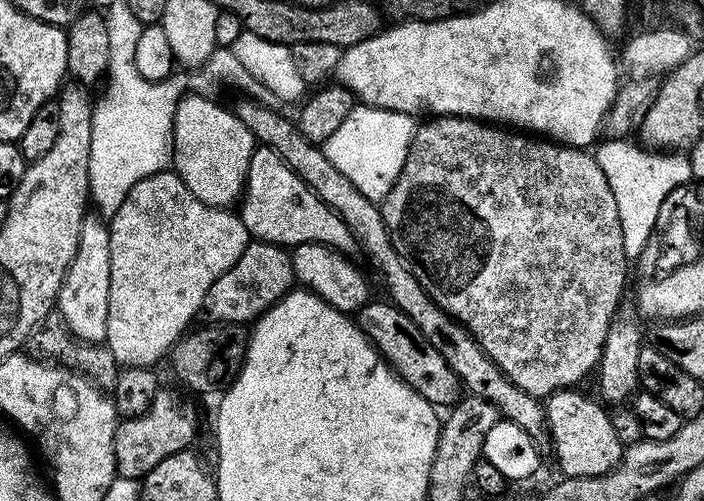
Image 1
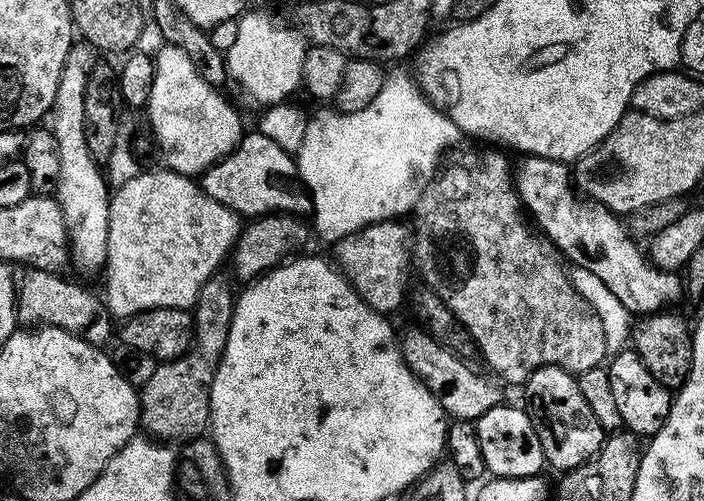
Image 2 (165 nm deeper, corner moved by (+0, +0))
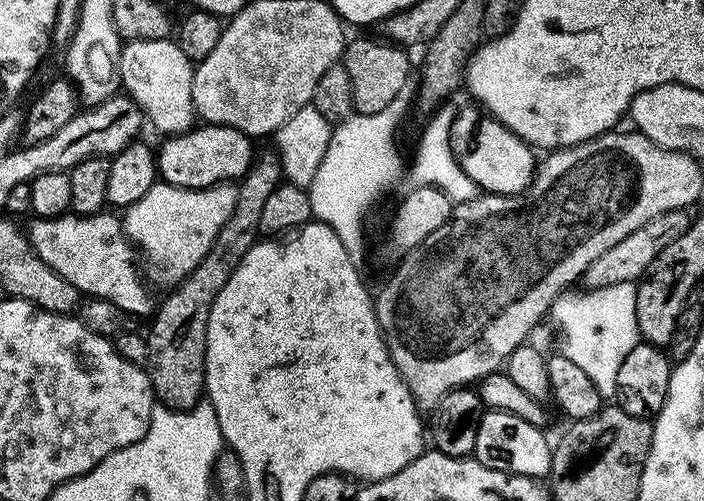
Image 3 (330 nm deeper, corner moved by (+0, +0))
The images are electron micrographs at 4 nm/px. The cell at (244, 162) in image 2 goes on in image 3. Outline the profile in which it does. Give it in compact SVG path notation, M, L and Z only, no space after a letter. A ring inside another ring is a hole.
M204 122L187 132L169 135L165 140L168 141L156 152L156 171L163 183L176 188L209 188L221 182L239 182L258 155L257 149L252 149L253 137L221 124Z

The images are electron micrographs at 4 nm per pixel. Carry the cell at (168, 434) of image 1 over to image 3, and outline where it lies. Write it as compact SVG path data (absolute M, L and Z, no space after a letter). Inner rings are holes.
M261 151L252 161L252 168L239 181L236 193L238 202L234 202L234 214L226 218L226 226L214 238L214 246L198 262L195 270L186 279L171 289L164 301L159 301L151 321L152 329L146 332L149 356L146 363L148 381L152 384L155 399L168 408L193 408L201 403L204 391L204 359L206 358L206 330L210 322L210 310L214 298L226 286L230 274L238 262L261 235L262 209L276 185L281 183L280 158L275 151Z

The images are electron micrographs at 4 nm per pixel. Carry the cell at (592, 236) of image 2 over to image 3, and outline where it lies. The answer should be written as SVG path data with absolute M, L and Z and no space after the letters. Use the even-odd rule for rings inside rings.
M467 103L453 115L451 150L455 160L481 191L500 196L523 195L536 173L538 160L534 158L535 151L500 120L485 114L478 104Z

